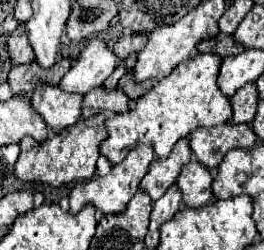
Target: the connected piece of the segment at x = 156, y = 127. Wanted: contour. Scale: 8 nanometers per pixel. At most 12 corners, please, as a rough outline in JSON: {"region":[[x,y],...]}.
{"region":[[217,53],[177,65],[105,121],[111,165],[139,141],[163,159],[193,129],[227,123]]}

